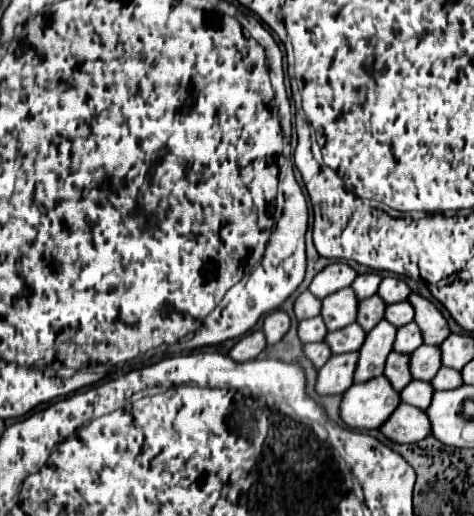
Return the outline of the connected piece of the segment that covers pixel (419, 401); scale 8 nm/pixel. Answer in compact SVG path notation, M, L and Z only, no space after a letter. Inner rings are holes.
M412 380L404 390L400 390L400 400L404 404L416 406L418 410L426 410L430 406L430 396L432 396L432 388L428 382L420 382L420 380Z

